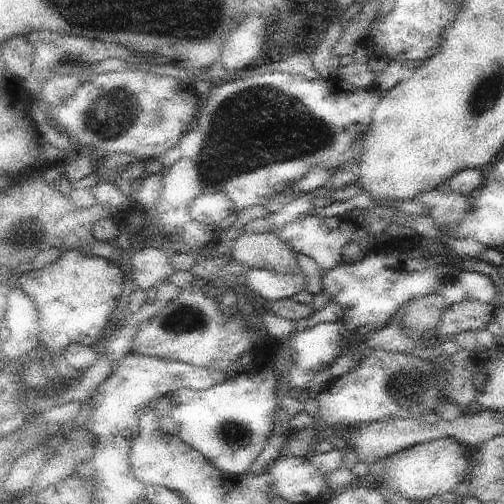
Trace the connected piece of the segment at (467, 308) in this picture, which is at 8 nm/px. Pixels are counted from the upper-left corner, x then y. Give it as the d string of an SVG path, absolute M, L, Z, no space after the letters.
M476 299L454 303L444 313L435 336L451 339L464 331L486 329L487 325L494 321L496 307Z

